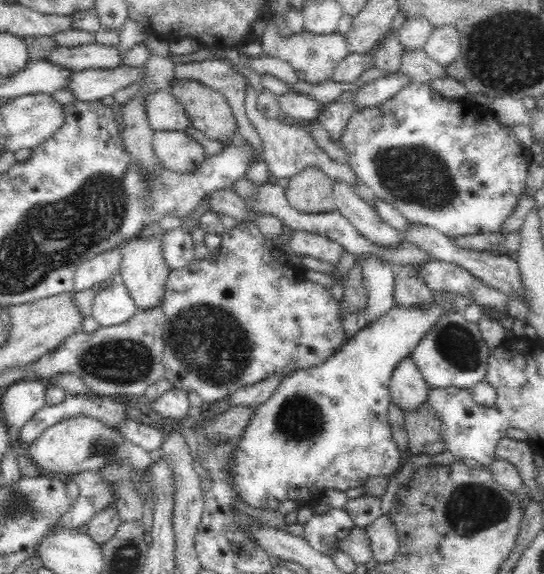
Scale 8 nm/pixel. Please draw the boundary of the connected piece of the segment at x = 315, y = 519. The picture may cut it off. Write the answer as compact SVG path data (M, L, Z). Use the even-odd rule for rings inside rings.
M330 508L327 513L312 514L300 529L312 549L332 557L354 526L344 508Z

